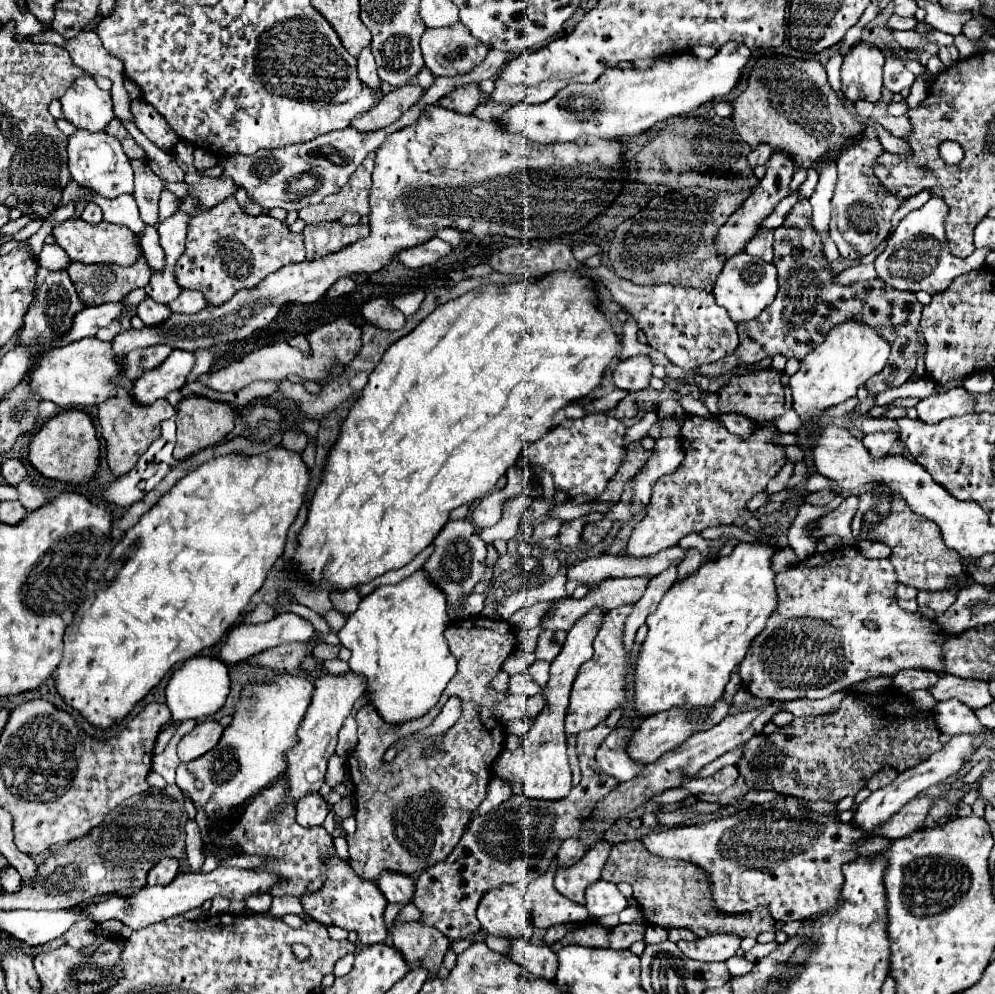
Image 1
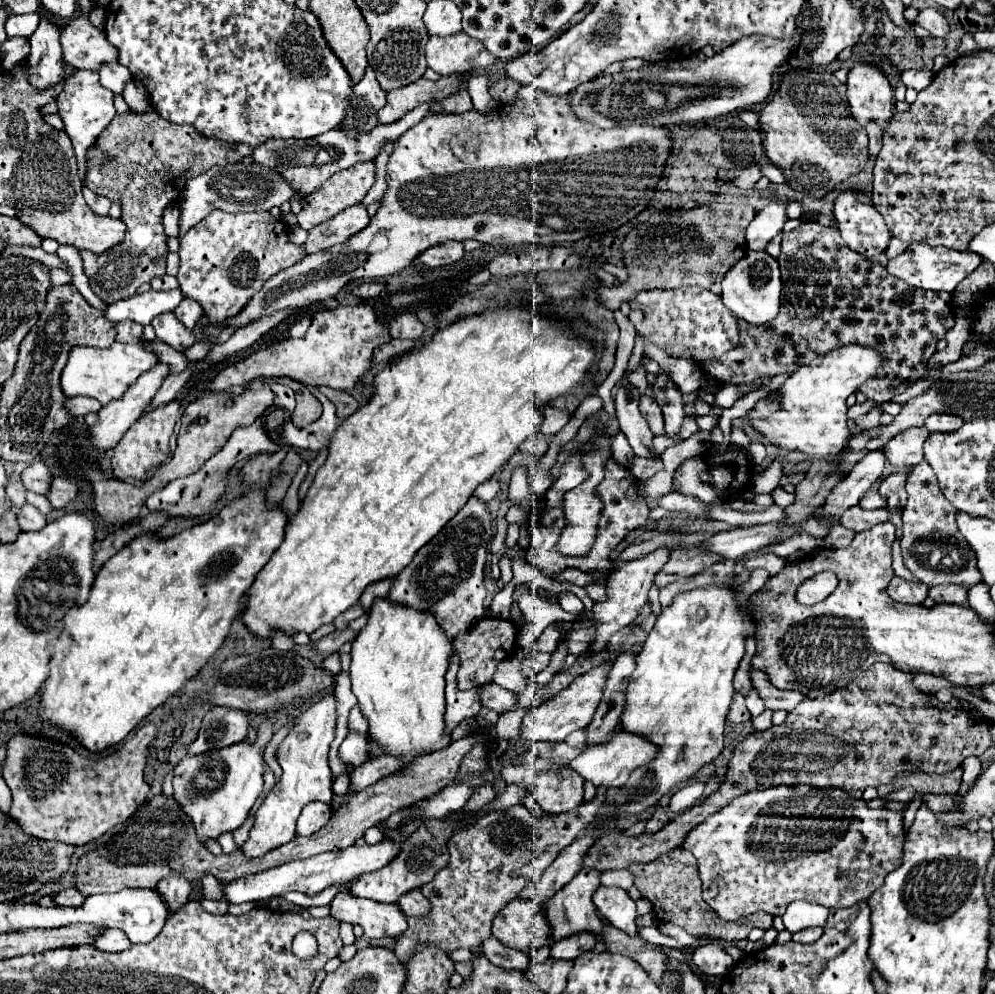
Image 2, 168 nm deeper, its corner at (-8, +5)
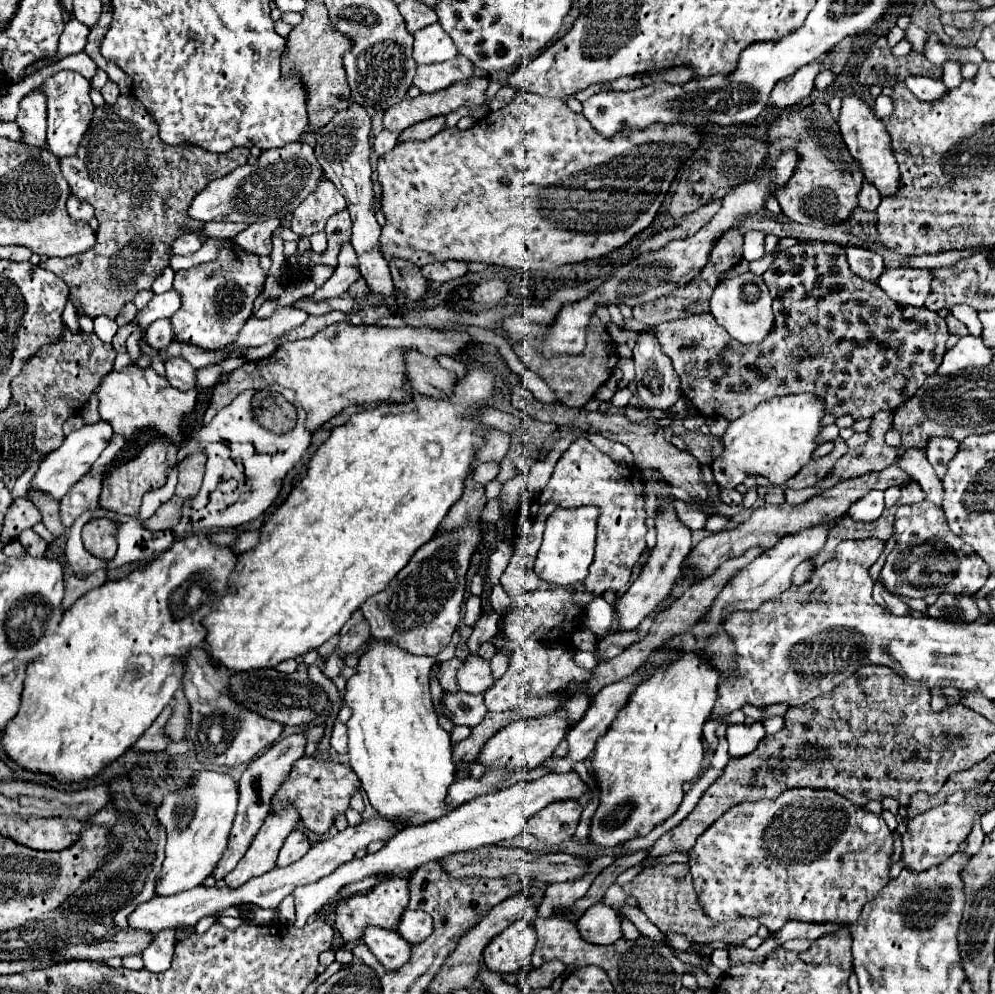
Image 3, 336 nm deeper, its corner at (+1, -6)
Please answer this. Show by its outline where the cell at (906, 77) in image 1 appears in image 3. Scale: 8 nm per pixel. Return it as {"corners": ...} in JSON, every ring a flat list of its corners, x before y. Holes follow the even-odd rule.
{"corners":[[909,77,903,81,907,85,907,89,921,101,929,101,929,99,937,99,941,95,945,95,947,87,943,85,943,81,939,79,931,79,931,77]]}

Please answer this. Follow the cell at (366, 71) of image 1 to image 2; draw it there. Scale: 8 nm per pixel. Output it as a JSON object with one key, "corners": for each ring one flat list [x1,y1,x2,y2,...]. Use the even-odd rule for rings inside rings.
{"corners":[[368,68,364,78,354,86,354,96,356,98,350,98,350,112,338,130,350,128,350,132,370,132,378,126,378,110,386,104,386,92,378,86,372,68]]}

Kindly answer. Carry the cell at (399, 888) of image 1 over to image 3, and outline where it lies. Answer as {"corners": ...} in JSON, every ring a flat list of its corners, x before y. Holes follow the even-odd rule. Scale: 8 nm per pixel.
{"corners":[[407,909,407,911,403,911,403,915,399,919,397,931,409,943,419,943,431,935,431,927,433,927,433,921,429,915,425,915,425,911,409,911]]}

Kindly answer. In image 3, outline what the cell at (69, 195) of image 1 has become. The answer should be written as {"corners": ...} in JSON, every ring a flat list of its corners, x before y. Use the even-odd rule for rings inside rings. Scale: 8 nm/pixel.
{"corners":[[121,95,115,105,97,107,93,127,89,127,89,135,85,135,85,139,81,141,77,155,61,159,61,173,67,179,71,193,79,201,85,201,95,207,95,217,99,219,97,243,93,249,85,251,85,255,73,255,65,259,43,259,39,265,47,271,53,271,69,285,69,299,73,301,73,305,79,305,85,315,89,315,91,319,99,315,115,319,121,307,127,301,133,301,133,297,141,289,151,289,153,281,169,265,169,243,173,243,173,239,177,237,177,229,181,225,187,225,195,231,203,227,203,223,197,223,187,215,193,195,197,195,197,191,201,191,205,183,245,165,247,159,249,149,209,153,203,147,191,143,163,143,157,135,157,125,153,123,153,117,145,111,145,107,141,107,141,103,137,103,137,99,133,99,133,95]]}

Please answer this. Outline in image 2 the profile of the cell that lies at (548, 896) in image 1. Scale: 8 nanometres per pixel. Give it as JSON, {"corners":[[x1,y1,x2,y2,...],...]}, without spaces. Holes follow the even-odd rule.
{"corners":[[656,926,645,927,641,929,638,934,645,940,648,940,648,942,652,942,656,945,672,947,684,954,693,952,691,948,682,946,673,938,662,934]]}

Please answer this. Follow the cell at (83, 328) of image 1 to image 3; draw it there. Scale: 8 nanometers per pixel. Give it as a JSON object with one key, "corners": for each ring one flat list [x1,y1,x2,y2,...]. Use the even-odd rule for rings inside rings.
{"corners":[[171,289,167,293,161,293,161,295,155,295,145,309,137,311,137,315,133,319,133,325,139,325,141,329,147,329,153,321,157,321,161,317,173,317,179,307,181,307,181,299,179,299,175,289]]}

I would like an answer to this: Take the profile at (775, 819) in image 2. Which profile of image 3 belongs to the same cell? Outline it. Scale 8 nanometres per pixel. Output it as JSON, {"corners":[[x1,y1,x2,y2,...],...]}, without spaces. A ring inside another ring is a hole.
{"corners":[[789,789,777,799,761,799,757,803,741,803,737,807,731,807,717,823,713,823,701,839,697,839,695,847,687,851,689,855,689,867,693,875,693,887,699,897,699,903,703,907,703,913,713,919,713,921,735,921,739,917,755,917,765,925,769,931,777,931,787,919,801,919,801,921,813,921,813,923,853,923,859,915,865,903,869,899,875,899,877,893,885,887,889,881,889,871,891,871,891,857,893,857,893,837,887,827,887,823,879,815,871,815,863,811,863,807,857,807,849,803,845,797,837,795,835,791,829,789]]}

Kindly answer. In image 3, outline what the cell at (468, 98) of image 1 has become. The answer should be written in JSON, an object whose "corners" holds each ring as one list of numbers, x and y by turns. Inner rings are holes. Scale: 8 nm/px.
{"corners":[[431,117,431,119,425,119,421,123,415,123,411,127,407,127,401,135,399,135,399,141,425,141,429,137,433,137,435,133,443,131,445,127,445,117]]}

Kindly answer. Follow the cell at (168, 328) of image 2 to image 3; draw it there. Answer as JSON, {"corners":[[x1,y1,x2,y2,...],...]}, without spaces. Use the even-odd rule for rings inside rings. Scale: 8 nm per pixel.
{"corners":[[171,357,165,361,167,369,167,379,173,383,173,387,185,391,195,387,195,367,187,363,183,357]]}

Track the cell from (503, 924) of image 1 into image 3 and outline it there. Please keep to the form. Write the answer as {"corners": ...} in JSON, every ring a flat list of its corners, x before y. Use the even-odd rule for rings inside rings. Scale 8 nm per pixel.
{"corners":[[527,921,511,923,501,935,495,935,483,951,483,961,497,973,515,973,531,965,537,933]]}

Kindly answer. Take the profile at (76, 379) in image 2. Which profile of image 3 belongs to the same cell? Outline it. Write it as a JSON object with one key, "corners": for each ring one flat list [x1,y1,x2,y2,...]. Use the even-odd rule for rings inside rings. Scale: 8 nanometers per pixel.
{"corners":[[129,365,121,371,113,369,105,377,101,377,95,393,99,399,99,415,101,419,109,419,109,423,113,423,115,433,131,437,139,429,153,427,157,433,169,437,173,443,181,443,181,419,191,413,197,397,195,389,179,391,171,387,169,381,153,367,141,369,139,365]]}

